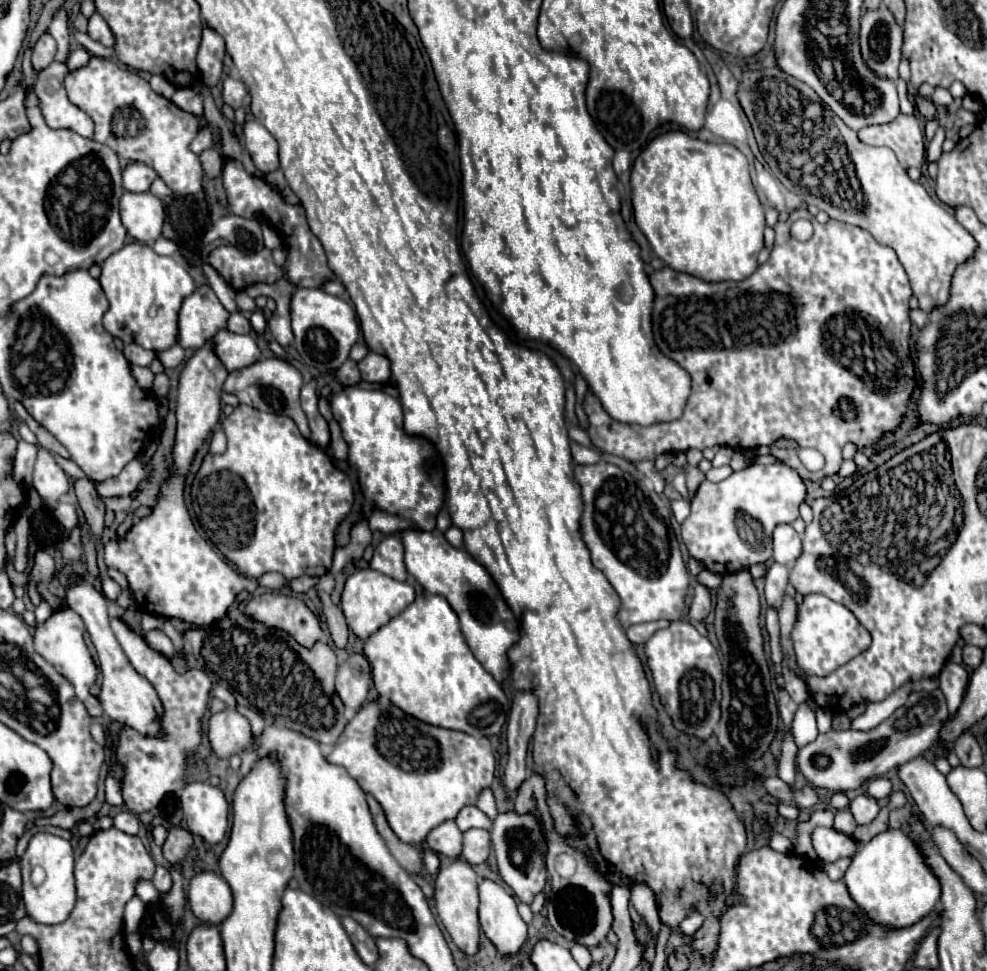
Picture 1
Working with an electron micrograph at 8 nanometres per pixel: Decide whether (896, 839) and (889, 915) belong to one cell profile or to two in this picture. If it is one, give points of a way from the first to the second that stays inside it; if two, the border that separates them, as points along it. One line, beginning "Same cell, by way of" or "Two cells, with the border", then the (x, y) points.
Same cell, by way of (892, 879)

